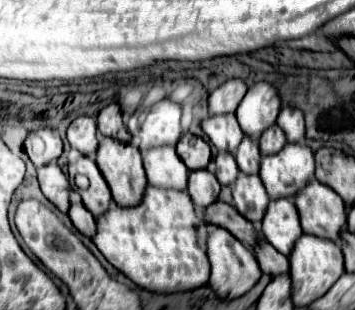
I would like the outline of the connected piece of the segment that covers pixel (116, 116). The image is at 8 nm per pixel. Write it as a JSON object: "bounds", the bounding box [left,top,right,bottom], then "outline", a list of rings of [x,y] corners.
{"bounds":[97,103,131,143],"outline":[[[111,103],[101,109],[101,113],[97,117],[97,127],[99,127],[101,135],[105,135],[105,137],[115,137],[123,143],[131,141],[131,133],[127,131],[127,127],[123,125],[123,119],[121,119],[119,103]]]}

